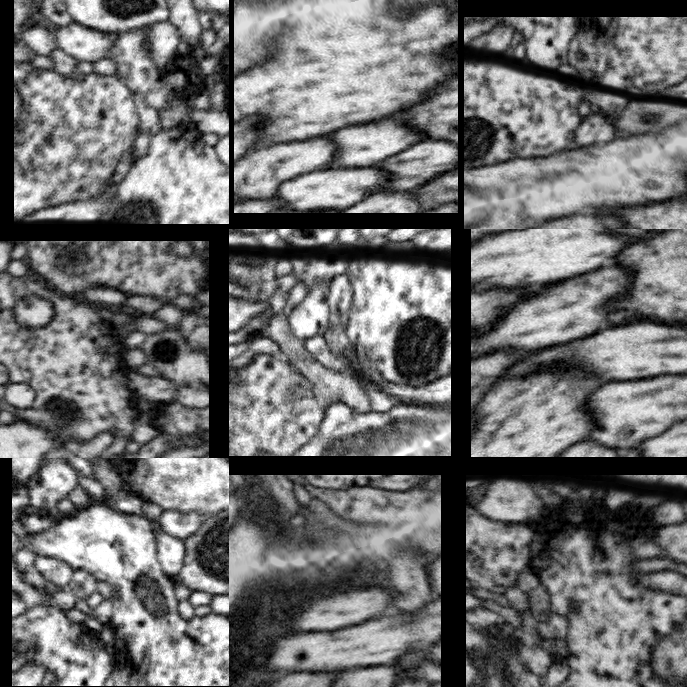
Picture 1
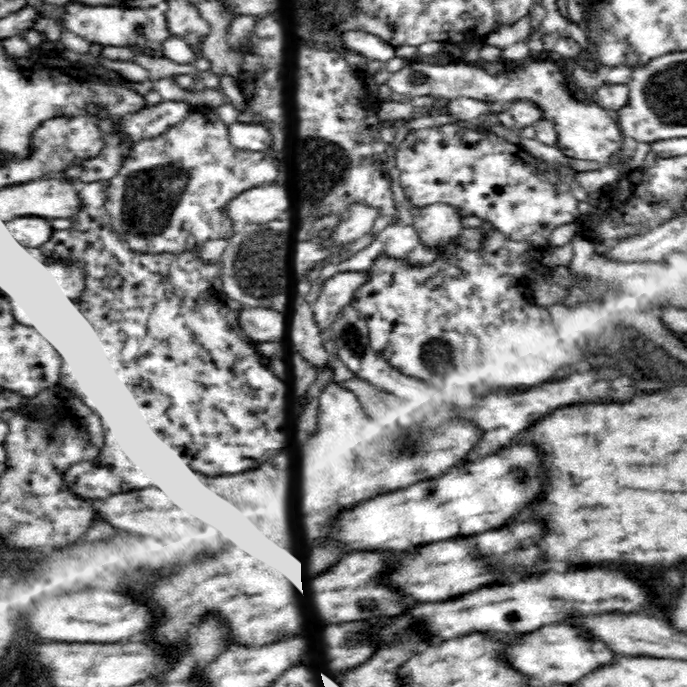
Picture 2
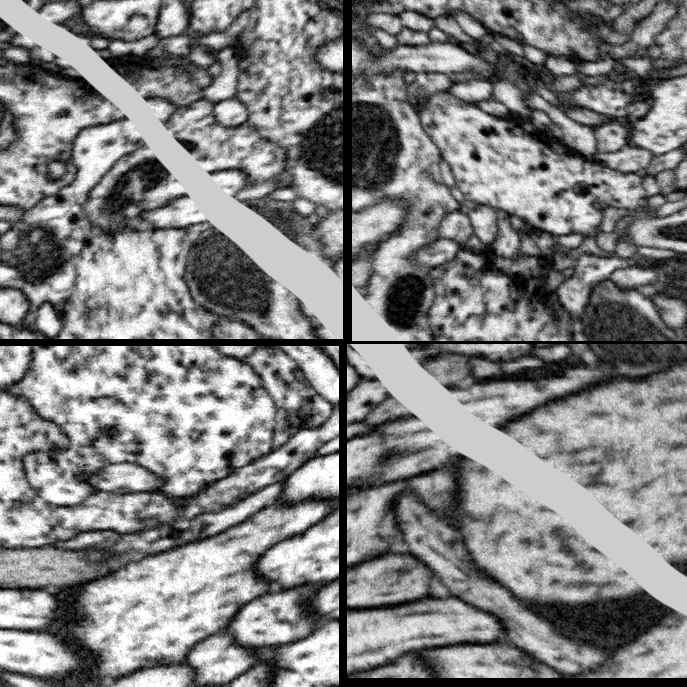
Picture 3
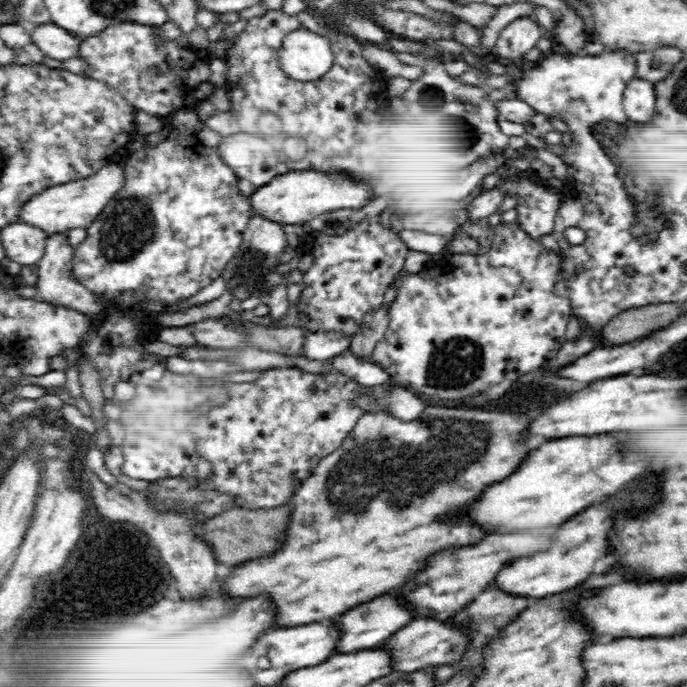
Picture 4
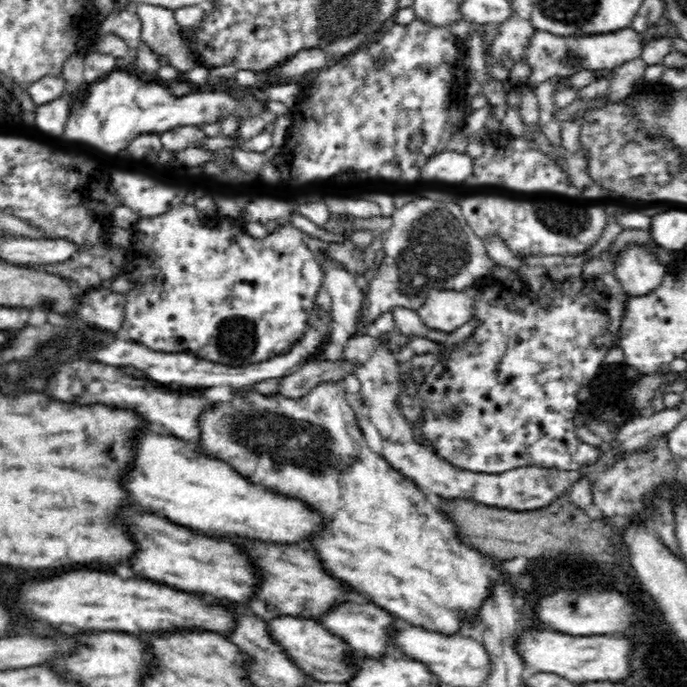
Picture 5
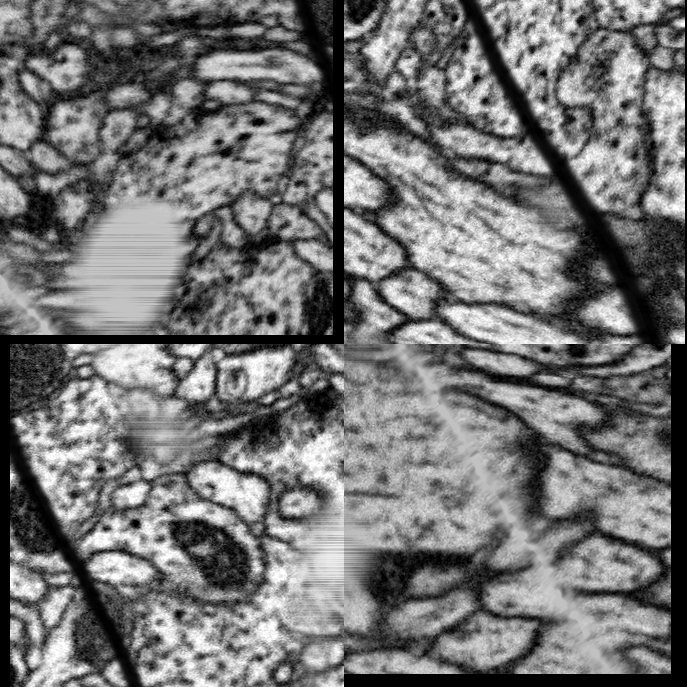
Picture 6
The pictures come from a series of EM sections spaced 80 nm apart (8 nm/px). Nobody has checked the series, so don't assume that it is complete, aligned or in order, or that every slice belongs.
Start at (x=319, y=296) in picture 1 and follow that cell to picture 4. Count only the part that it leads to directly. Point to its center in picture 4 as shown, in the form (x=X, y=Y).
(x=320, y=347)

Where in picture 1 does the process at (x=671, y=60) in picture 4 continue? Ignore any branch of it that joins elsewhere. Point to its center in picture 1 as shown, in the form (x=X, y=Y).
(x=181, y=524)

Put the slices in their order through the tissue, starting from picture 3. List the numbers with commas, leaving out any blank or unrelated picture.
3, 6, 2, 5, 1, 4

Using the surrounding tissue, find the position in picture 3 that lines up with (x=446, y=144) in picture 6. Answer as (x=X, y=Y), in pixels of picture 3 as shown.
(x=250, y=501)

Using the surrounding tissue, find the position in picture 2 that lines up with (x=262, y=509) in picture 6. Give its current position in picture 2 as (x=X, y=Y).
(x=111, y=145)

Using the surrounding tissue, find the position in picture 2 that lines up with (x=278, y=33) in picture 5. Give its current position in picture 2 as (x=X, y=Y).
(x=387, y=12)

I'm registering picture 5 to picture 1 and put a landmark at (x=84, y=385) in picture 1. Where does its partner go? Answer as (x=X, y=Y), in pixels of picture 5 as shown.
(x=325, y=162)

